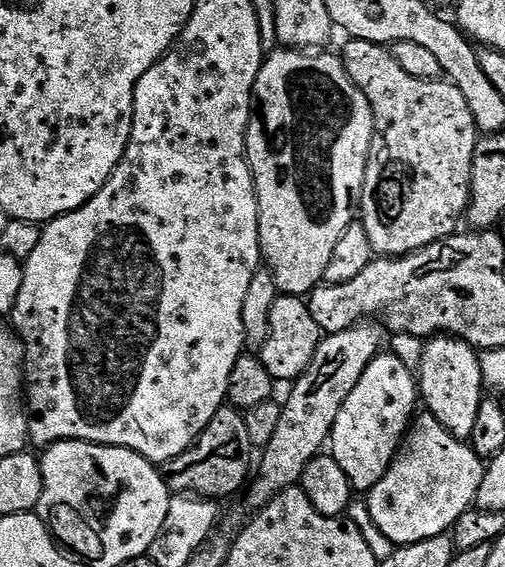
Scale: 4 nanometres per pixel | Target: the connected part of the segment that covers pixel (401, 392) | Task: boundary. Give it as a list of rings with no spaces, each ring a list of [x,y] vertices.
[[[380,353],[370,362],[368,369],[364,369],[360,381],[356,381],[356,389],[348,393],[348,401],[344,401],[344,405],[340,405],[340,413],[336,413],[336,421],[332,425],[328,444],[329,454],[334,456],[336,465],[344,469],[344,474],[355,492],[369,493],[376,485],[376,481],[380,481],[380,477],[388,473],[392,461],[398,456],[398,448],[401,447],[402,440],[406,438],[406,433],[412,426],[412,420],[416,415],[414,406],[419,406],[419,403],[420,392],[415,372],[408,365],[404,365],[400,357]]]

